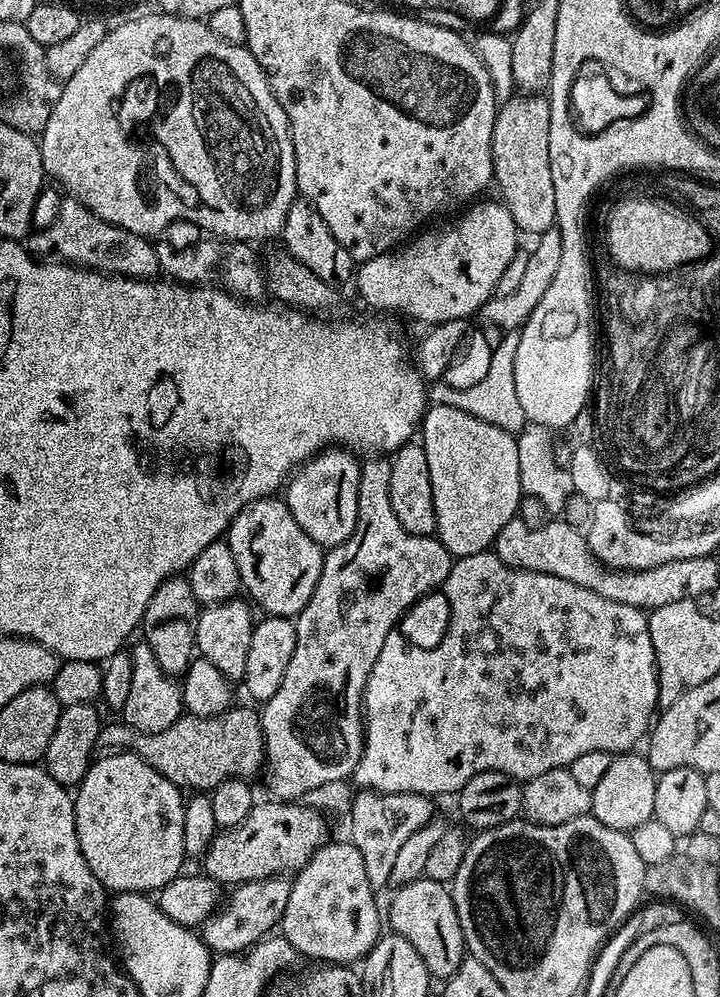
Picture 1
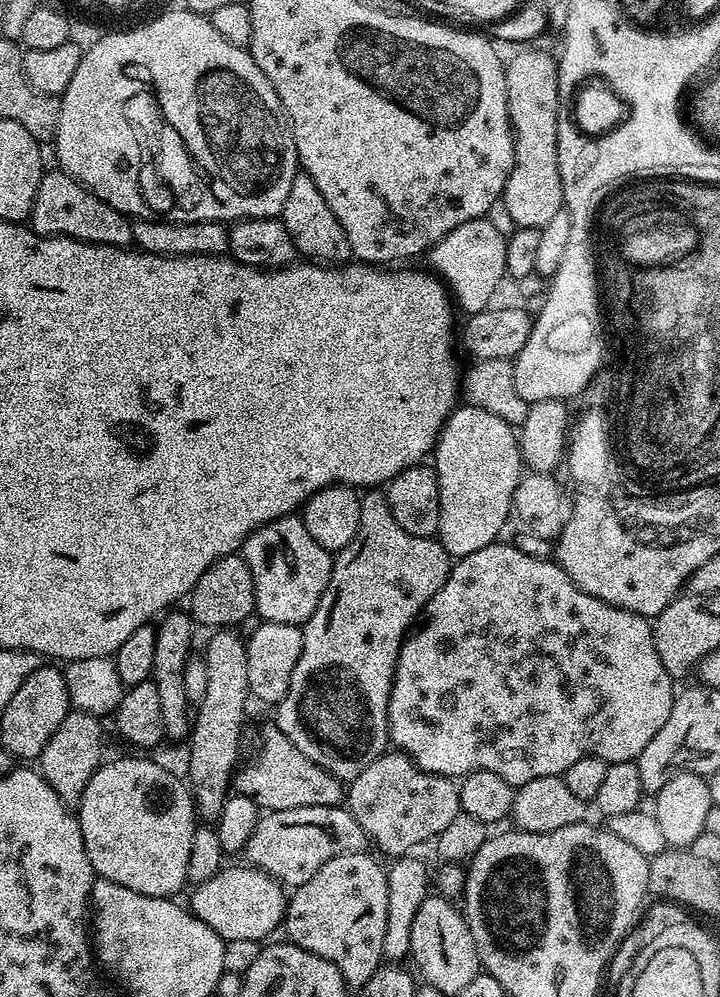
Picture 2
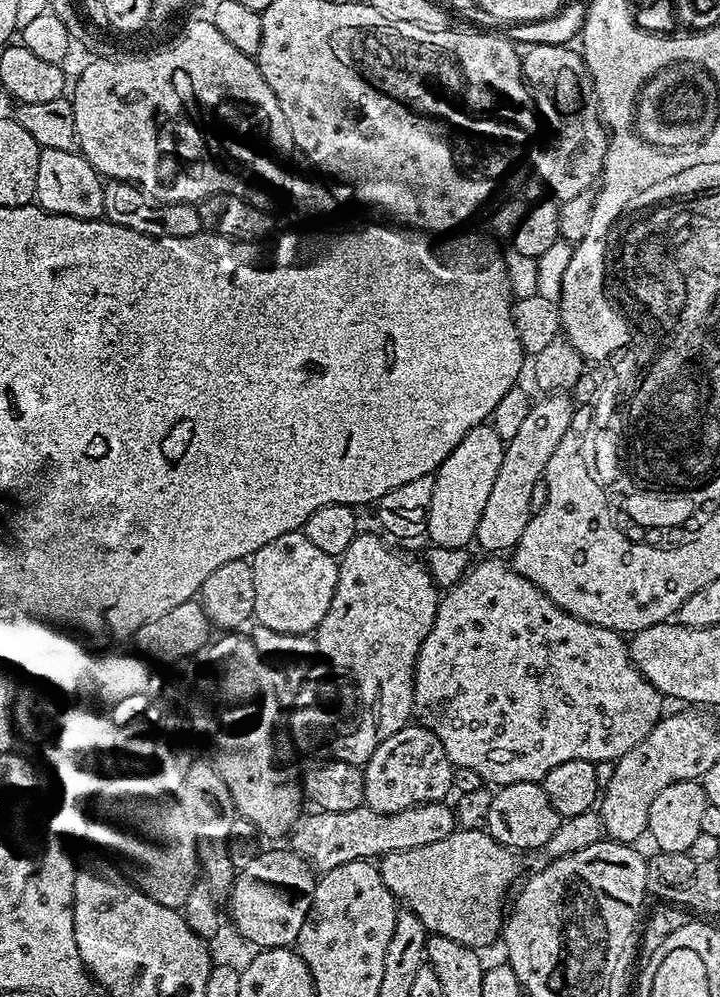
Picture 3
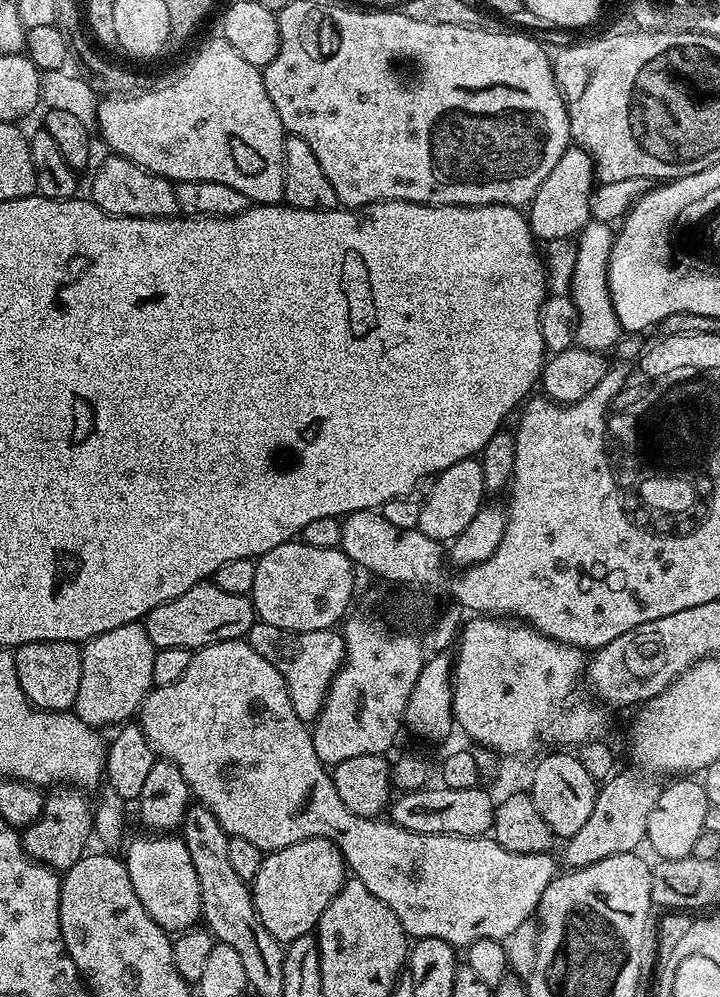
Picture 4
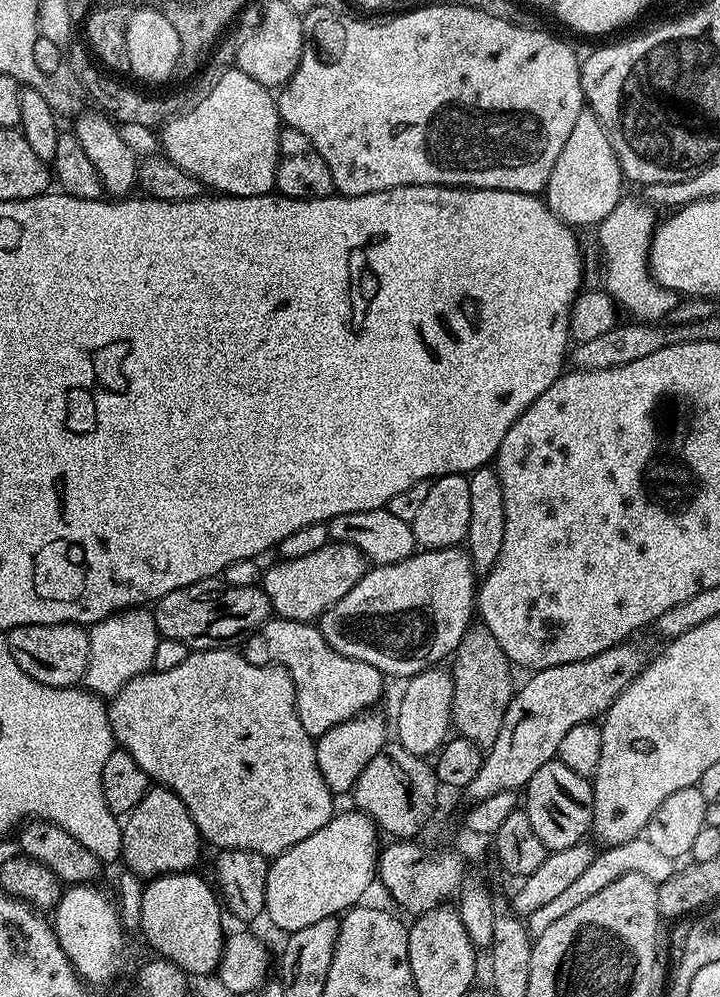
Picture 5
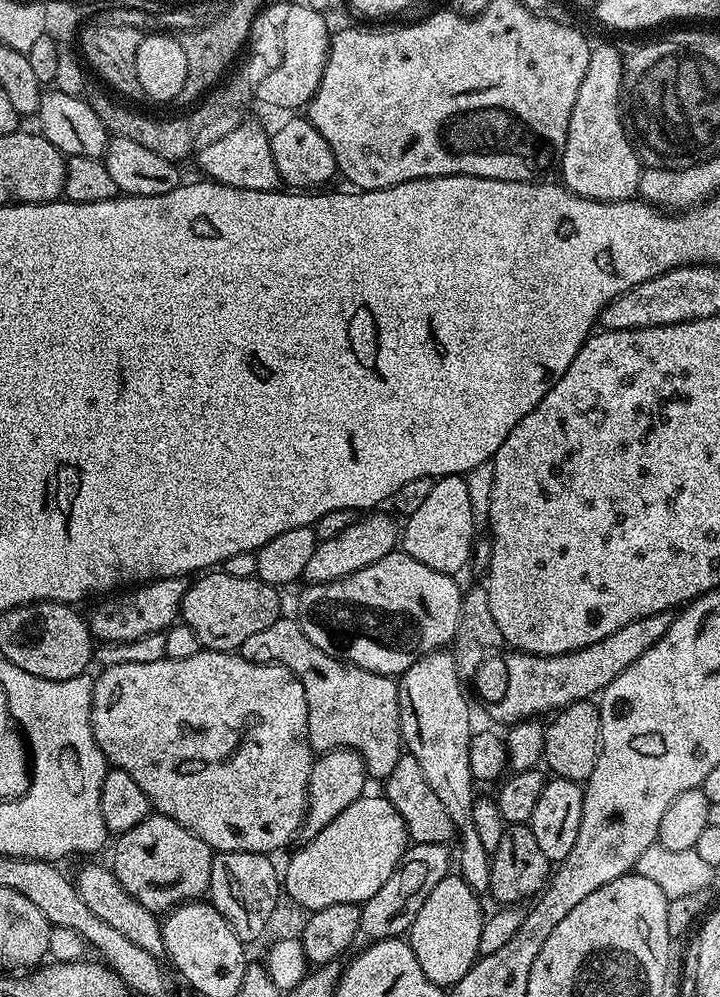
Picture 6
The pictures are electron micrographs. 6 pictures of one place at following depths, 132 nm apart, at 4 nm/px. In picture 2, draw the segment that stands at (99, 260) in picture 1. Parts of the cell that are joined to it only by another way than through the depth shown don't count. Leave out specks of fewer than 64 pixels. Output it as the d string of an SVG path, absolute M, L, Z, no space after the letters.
M63 170L45 171L32 207L30 227L39 236L69 236L86 244L127 248L132 244L132 220L102 202L92 191Z

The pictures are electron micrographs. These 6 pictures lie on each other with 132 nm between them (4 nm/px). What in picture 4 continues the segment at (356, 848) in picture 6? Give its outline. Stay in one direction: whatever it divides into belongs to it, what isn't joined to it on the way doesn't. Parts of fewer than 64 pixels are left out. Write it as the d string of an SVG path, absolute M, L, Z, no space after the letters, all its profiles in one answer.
M321 836L310 838L302 842L294 842L294 846L279 848L277 852L265 855L258 874L250 881L252 901L258 910L258 918L262 918L262 926L266 926L266 930L270 930L270 934L274 934L276 940L287 946L290 941L309 935L315 929L322 910L326 910L326 906L330 906L332 899L340 893L345 879L344 855L336 849L335 844Z

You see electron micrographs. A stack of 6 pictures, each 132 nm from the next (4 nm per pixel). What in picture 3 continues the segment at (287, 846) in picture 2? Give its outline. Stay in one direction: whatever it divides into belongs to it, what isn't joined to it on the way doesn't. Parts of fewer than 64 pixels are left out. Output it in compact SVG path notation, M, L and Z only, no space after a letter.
M444 802L404 808L394 814L382 814L367 806L341 812L316 810L313 813L313 816L305 815L292 829L290 848L303 856L320 874L334 870L334 866L342 866L346 862L372 860L391 852L414 850L418 846L438 842L458 828L455 811Z

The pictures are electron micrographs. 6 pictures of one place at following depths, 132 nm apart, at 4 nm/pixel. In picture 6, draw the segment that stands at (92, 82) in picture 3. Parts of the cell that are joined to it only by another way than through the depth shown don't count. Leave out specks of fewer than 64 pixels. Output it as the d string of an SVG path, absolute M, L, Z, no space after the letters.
M248 120L245 124L230 129L225 136L218 136L211 142L205 143L198 152L200 168L204 171L201 173L207 179L231 188L262 190L263 192L275 192L281 187L282 181L272 157L271 139L267 135L263 136L262 133L256 132L254 121Z

